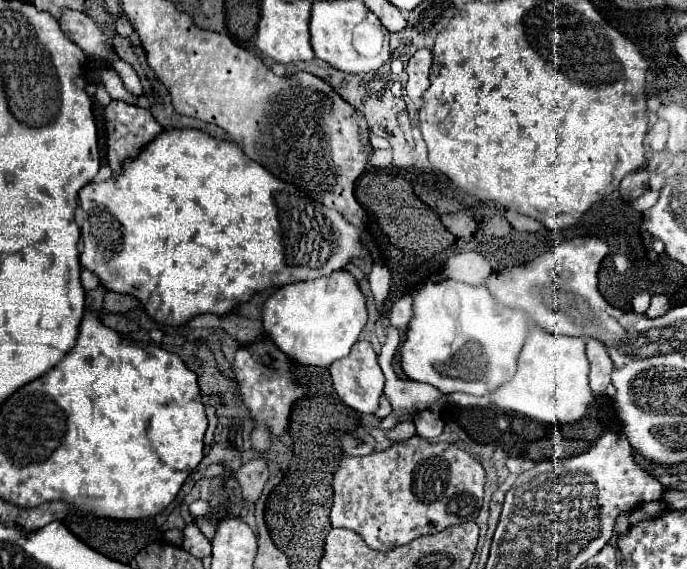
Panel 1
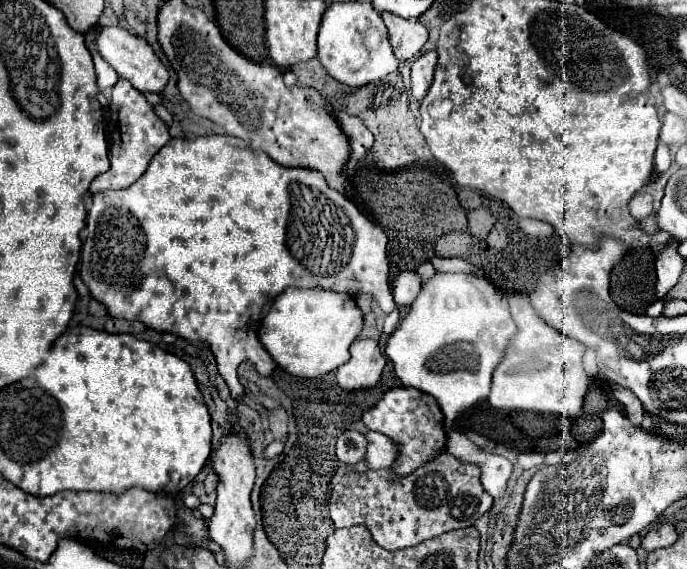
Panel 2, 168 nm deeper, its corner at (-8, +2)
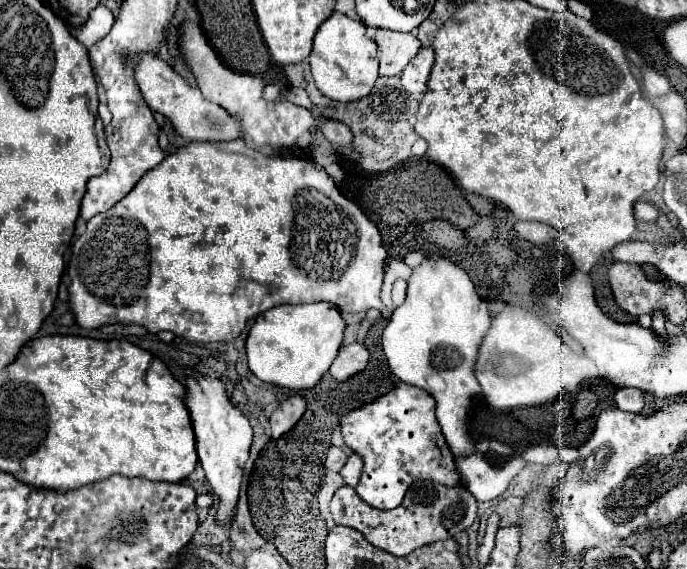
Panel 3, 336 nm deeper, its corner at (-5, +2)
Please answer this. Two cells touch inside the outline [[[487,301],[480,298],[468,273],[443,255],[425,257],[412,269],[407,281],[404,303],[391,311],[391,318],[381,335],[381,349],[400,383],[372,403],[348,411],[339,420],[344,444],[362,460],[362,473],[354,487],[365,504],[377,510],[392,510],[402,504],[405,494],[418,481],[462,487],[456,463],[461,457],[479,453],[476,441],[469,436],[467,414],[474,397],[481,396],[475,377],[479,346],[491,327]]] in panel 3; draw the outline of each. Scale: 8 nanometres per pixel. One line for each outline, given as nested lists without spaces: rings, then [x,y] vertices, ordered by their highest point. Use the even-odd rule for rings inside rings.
[[[443,255],[425,257],[420,265],[412,269],[412,275],[407,281],[407,293],[404,303],[391,311],[391,318],[381,335],[381,349],[393,374],[405,384],[416,386],[430,395],[436,401],[435,415],[441,432],[446,439],[448,448],[452,451],[455,461],[479,453],[476,441],[469,436],[467,414],[474,397],[481,396],[481,388],[475,377],[475,362],[479,346],[491,327],[490,311],[487,301],[480,298],[474,283],[468,273],[460,265]]]
[[[400,381],[381,398],[340,418],[344,444],[362,460],[362,473],[354,491],[365,504],[377,510],[392,510],[402,504],[408,489],[418,481],[462,487],[435,411],[436,401],[429,392]]]

